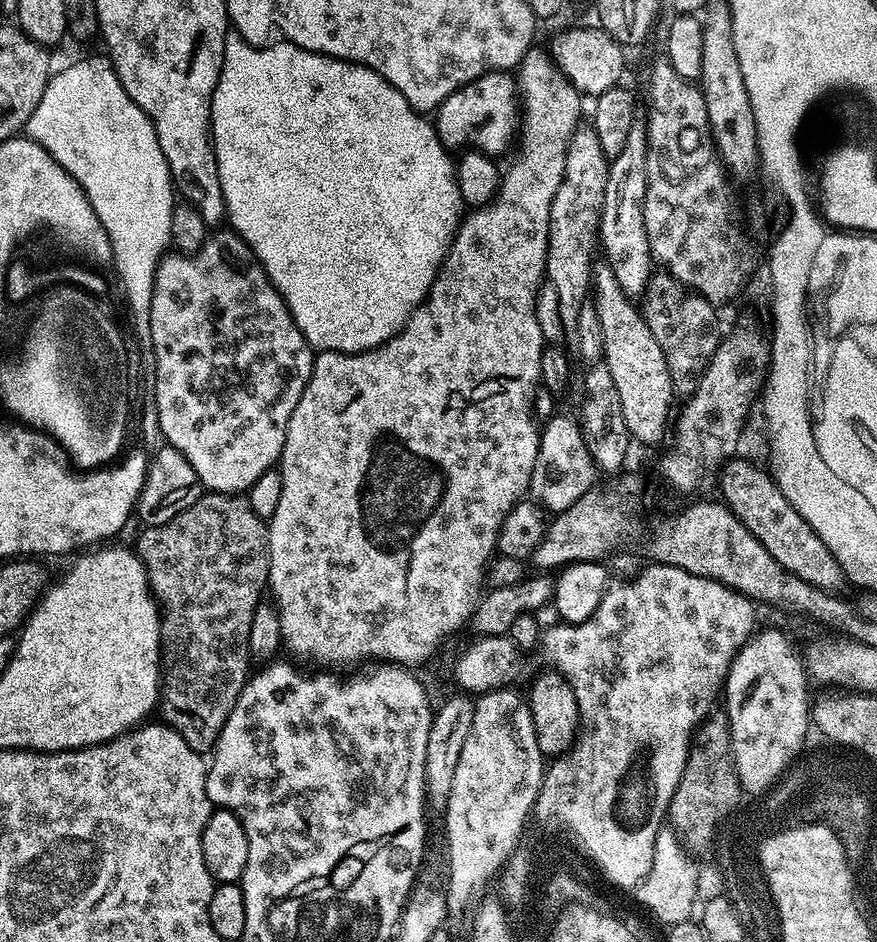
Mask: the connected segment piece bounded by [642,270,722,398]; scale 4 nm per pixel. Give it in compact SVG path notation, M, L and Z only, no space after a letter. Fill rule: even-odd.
M656 270L643 297L642 311L650 334L654 334L658 346L662 346L662 354L666 354L673 393L680 398L691 396L722 339L722 328L720 332L720 324L716 321L717 305L705 296L693 294L668 272Z

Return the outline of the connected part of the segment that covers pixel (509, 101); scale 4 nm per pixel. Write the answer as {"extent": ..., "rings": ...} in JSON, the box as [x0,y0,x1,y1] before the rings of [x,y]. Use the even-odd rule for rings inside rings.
{"extent":[434,70,522,154],"rings":[[[504,70],[490,71],[477,80],[471,80],[440,103],[434,113],[434,127],[445,148],[455,150],[455,148],[463,149],[465,146],[471,146],[477,152],[495,154],[494,152],[504,152],[511,146],[512,139],[517,139],[518,129],[522,124],[522,100],[518,95],[517,81],[513,77],[511,80],[508,76],[511,75]]]}

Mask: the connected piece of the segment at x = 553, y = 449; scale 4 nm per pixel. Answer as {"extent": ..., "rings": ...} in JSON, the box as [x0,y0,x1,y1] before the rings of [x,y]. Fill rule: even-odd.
{"extent":[529,414,598,513],"rings":[[[564,414],[552,417],[541,429],[539,457],[531,471],[529,493],[547,511],[557,513],[568,509],[597,483],[598,469],[584,440],[579,421]]]}

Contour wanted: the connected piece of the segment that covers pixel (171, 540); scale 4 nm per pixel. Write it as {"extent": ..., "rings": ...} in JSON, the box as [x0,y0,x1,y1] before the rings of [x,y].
{"extent":[134,494,269,754],"rings":[[[204,494],[194,501],[182,514],[170,518],[165,524],[154,524],[143,529],[140,541],[134,544],[134,551],[144,564],[148,575],[148,587],[152,589],[152,599],[160,610],[160,642],[162,645],[162,675],[160,678],[160,695],[158,697],[158,712],[161,712],[163,723],[173,728],[182,738],[186,738],[193,750],[201,754],[211,753],[218,742],[218,734],[222,734],[222,726],[226,718],[230,718],[230,710],[234,710],[234,702],[238,702],[240,691],[248,683],[250,675],[250,657],[248,643],[250,642],[250,621],[254,618],[254,610],[262,603],[263,594],[269,587],[268,583],[268,526],[265,520],[248,505],[247,499],[236,494]]]}

